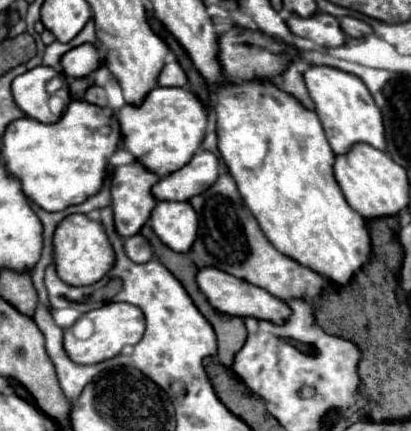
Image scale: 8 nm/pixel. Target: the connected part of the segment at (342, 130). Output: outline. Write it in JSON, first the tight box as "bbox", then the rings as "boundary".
{"bbox":[304,65,386,153],"boundary":[[[312,65],[304,73],[304,81],[334,153],[346,153],[354,143],[368,143],[382,151],[386,149],[382,113],[368,93],[368,87],[358,77],[328,65]]]}

